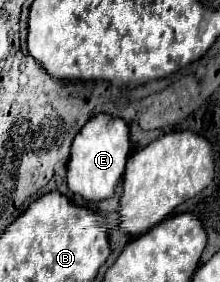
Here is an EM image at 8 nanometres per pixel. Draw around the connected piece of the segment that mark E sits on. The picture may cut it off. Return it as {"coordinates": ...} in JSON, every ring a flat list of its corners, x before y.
{"coordinates":[[106,113,94,115,76,135,68,161,68,189,88,201,104,201,114,195,130,155,130,129,124,119]]}

